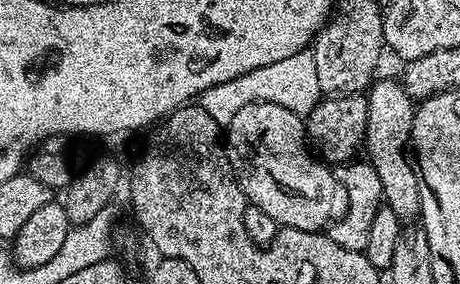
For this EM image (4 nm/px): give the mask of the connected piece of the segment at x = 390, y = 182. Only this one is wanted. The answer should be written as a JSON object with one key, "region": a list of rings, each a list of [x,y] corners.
{"region":[[[377,79],[368,89],[366,97],[368,109],[366,110],[366,130],[362,148],[365,153],[368,151],[367,163],[374,166],[374,170],[378,173],[378,179],[382,182],[384,187],[383,203],[386,207],[394,210],[394,214],[398,214],[398,218],[402,222],[415,221],[420,214],[420,179],[416,177],[416,170],[408,153],[412,138],[412,123],[416,113],[414,101],[411,96],[406,94],[403,83],[399,79]]]}

